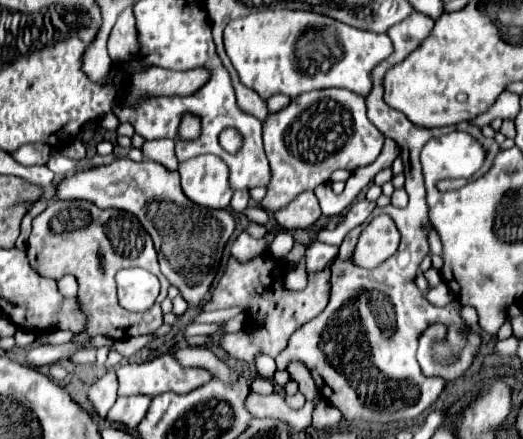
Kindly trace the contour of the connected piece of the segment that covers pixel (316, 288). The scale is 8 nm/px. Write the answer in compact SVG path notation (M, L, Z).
M267 251L245 263L237 261L235 257L229 257L219 283L213 289L211 299L201 307L201 311L241 307L247 313L247 323L245 329L231 335L223 335L219 339L219 349L247 365L255 365L257 353L275 359L287 347L289 337L327 307L331 289L331 265L333 261L317 273L307 273L309 283L303 291L289 291L285 289L285 263L271 257Z

